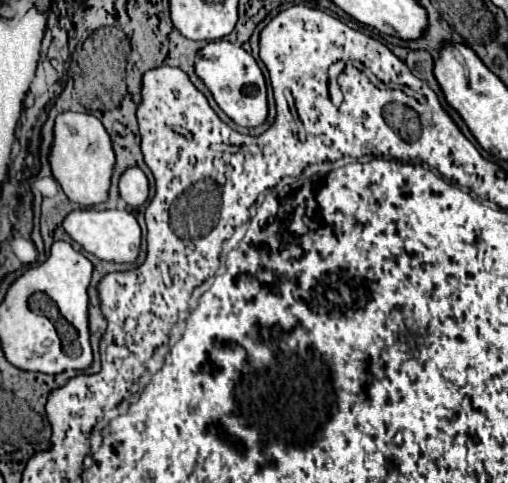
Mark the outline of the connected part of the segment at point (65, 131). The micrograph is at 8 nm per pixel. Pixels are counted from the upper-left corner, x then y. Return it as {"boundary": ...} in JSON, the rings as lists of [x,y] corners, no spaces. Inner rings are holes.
{"boundary":[[[64,111],[56,117],[54,141],[50,145],[48,163],[52,167],[54,179],[60,183],[62,191],[72,203],[90,207],[106,201],[114,161],[116,159],[110,145],[110,137],[94,115]]]}

